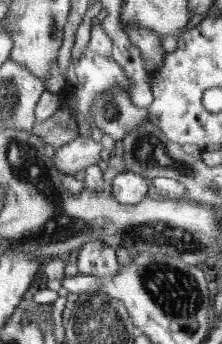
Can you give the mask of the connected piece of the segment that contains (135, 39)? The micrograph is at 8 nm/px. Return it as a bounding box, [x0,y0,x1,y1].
[124,23,166,86]

